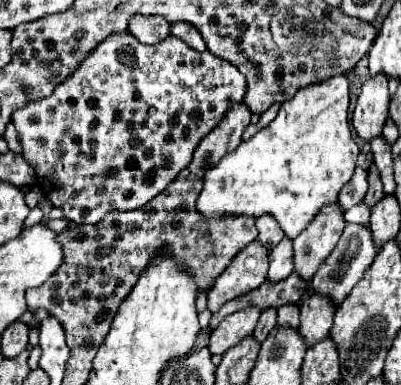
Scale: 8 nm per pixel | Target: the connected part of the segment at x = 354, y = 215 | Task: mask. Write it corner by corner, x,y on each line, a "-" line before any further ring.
358,203
354,209
348,209
348,211
344,213
344,219
350,221
350,223
368,227
368,225
370,225
370,207
364,205
364,203

